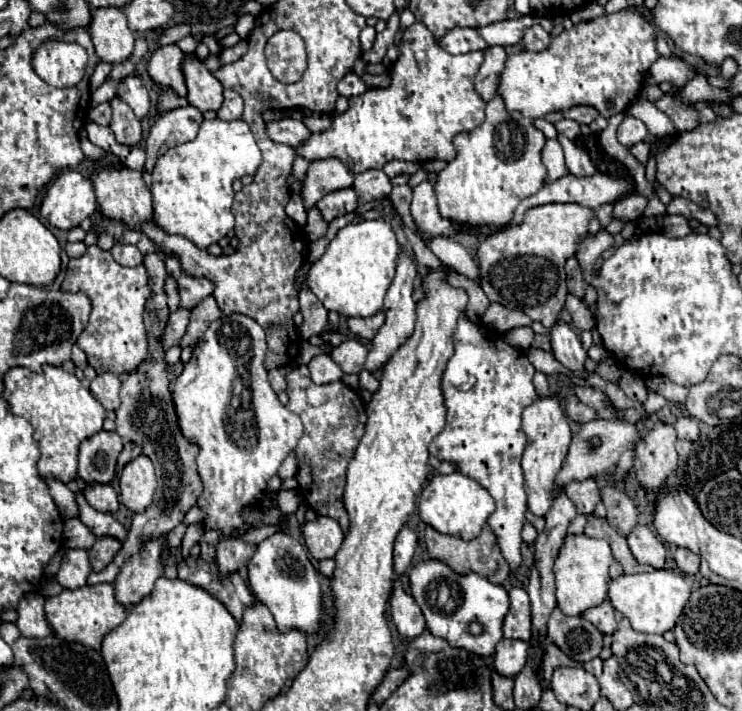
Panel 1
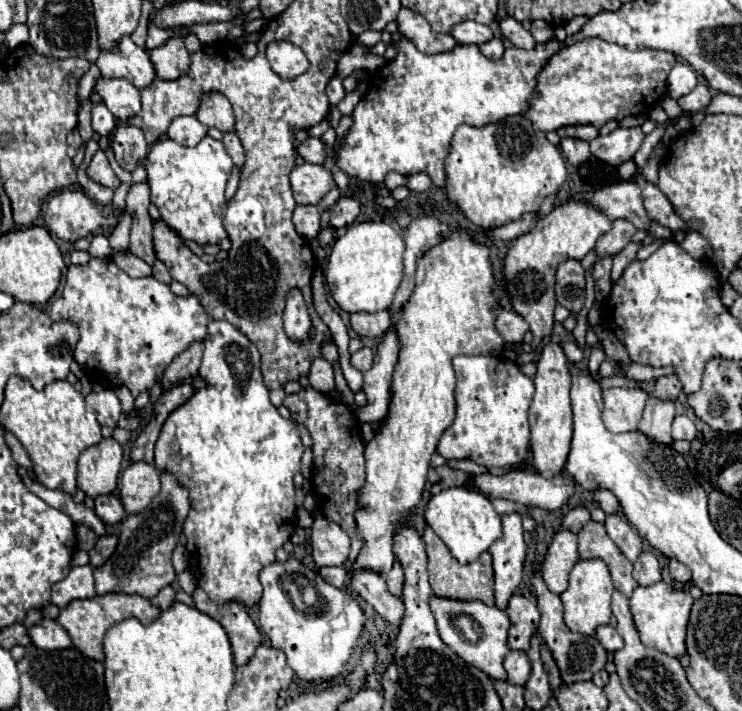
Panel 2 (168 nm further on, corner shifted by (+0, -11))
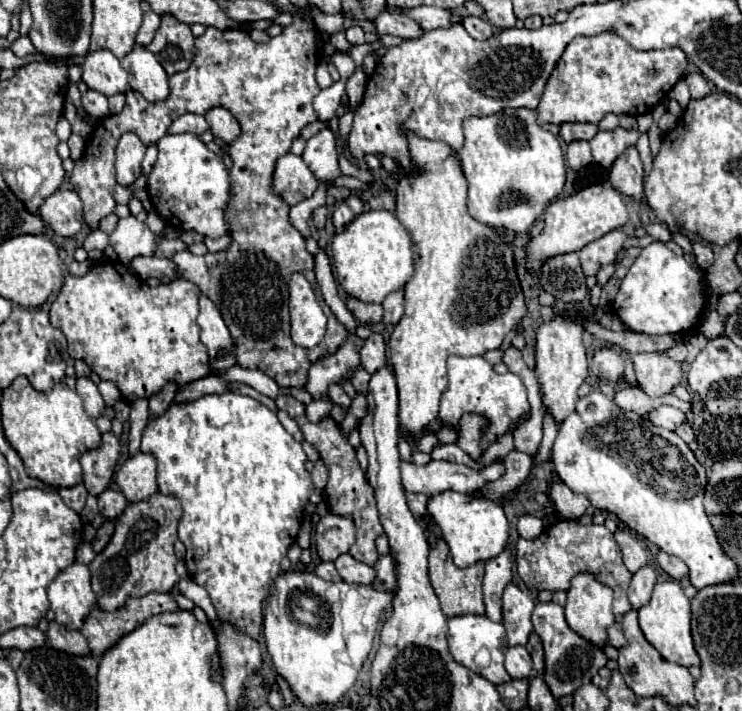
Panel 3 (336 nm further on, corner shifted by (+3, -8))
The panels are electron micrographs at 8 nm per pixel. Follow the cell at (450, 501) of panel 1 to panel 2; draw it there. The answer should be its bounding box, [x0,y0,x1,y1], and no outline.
[423,488,501,564]

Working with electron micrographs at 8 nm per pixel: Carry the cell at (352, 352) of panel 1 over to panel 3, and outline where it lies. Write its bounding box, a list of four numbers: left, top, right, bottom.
[360,333,388,373]

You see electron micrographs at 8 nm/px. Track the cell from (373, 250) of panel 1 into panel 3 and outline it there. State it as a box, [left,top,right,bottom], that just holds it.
[332,209,416,303]

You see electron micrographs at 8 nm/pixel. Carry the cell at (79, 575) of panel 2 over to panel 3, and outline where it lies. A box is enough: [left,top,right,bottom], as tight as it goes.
[48,563,96,631]

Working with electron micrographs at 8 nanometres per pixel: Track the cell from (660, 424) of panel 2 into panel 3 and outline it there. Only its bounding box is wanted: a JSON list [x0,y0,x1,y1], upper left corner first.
[632,351,682,397]

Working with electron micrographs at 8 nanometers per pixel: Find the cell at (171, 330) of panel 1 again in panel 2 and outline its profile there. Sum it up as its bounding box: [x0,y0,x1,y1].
[51,258,209,396]

